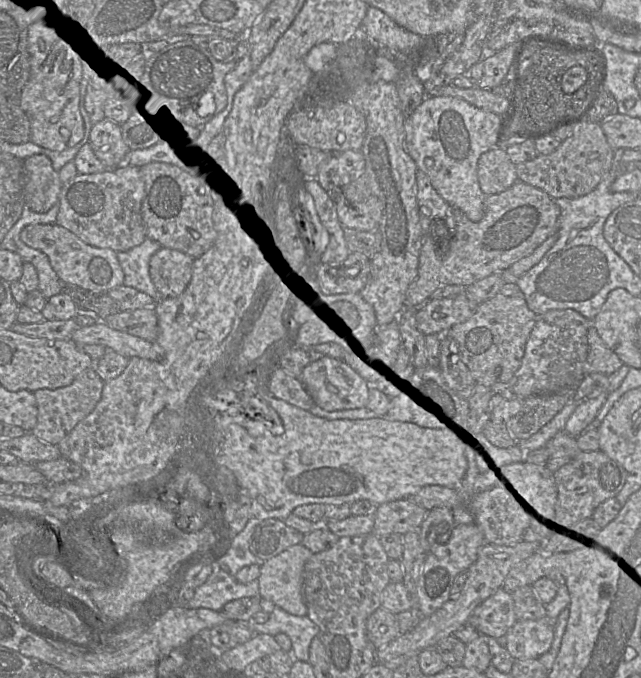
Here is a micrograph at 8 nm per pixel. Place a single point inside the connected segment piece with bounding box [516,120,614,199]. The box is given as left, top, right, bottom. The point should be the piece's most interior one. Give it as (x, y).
(576, 167)

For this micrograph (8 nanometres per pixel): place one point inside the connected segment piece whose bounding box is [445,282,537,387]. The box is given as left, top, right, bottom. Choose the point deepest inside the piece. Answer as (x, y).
(492, 342)

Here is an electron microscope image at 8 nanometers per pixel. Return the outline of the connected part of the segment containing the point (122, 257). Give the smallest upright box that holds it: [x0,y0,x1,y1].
[116,240,162,299]

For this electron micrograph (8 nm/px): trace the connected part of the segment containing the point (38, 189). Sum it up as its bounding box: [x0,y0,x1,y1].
[23,154,62,213]

